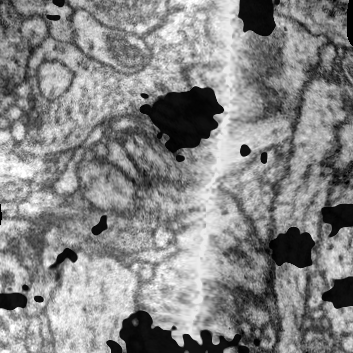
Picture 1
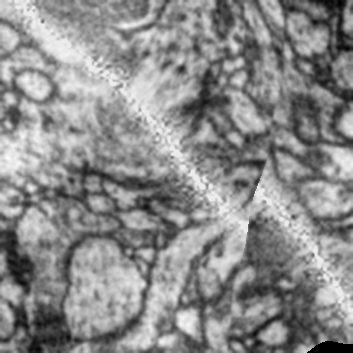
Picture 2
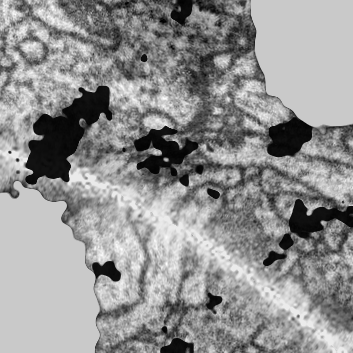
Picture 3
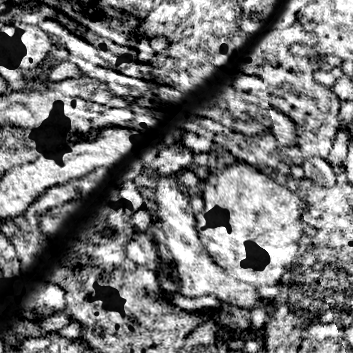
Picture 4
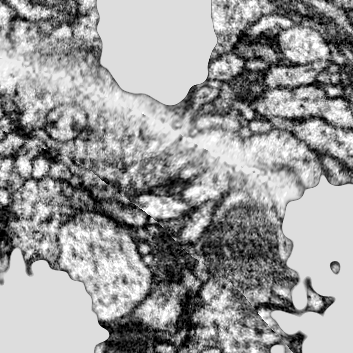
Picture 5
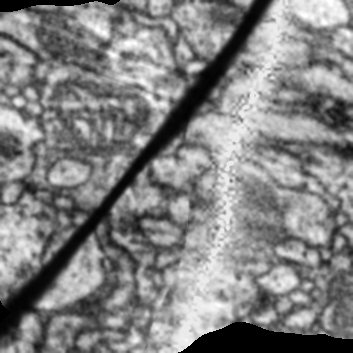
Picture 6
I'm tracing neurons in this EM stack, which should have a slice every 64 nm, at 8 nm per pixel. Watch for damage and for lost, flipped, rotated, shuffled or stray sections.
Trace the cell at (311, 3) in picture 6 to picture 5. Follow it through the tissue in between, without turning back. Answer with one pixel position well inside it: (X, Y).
(301, 46)

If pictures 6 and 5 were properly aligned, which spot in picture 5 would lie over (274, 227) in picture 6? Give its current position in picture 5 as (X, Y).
(269, 262)

